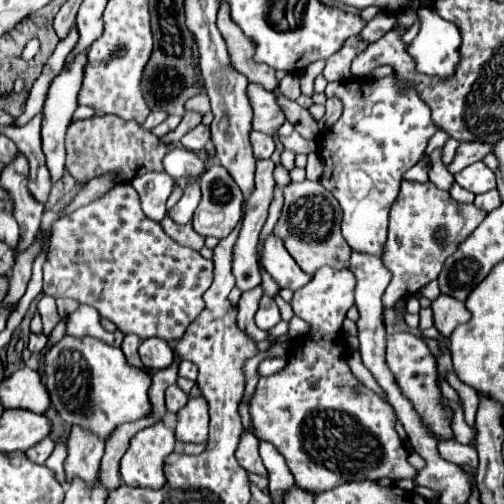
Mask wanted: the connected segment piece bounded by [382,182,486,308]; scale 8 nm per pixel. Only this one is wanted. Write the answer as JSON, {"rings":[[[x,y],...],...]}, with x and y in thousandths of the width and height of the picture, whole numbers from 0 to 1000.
{"rings":[[[798,361],[798,377],[774,413],[774,456],[758,516],[778,540],[778,556],[758,587],[762,607],[778,611],[786,595],[825,583],[841,563],[869,552],[881,516],[901,504],[909,484],[921,480],[960,433],[960,417],[948,417],[940,405],[901,401],[893,381],[865,373],[857,361]]]}

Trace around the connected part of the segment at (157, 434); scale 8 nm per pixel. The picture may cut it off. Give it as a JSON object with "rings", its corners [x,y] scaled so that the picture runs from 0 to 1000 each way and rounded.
{"rings":[[[317,837],[274,857],[258,873],[258,889],[238,917],[242,956],[250,964],[302,972],[325,964],[325,913],[345,893],[345,885],[345,857]]]}

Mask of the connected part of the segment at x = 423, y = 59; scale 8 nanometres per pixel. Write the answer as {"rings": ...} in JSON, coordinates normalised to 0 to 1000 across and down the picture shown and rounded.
{"rings":[[[853,12],[829,20],[837,40],[829,71],[813,83],[810,103],[825,119],[829,143],[885,155],[901,147],[909,127],[913,63],[897,44],[885,44],[861,28]]]}

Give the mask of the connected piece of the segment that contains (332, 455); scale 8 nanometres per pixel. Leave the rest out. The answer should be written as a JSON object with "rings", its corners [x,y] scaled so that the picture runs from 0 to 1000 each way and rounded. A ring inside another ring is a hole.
{"rings":[[[643,528],[627,536],[611,567],[599,567],[583,579],[575,607],[587,627],[619,643],[619,659],[591,679],[567,730],[512,754],[508,778],[492,798],[508,861],[552,889],[552,897],[567,909],[567,921],[579,933],[587,960],[615,976],[659,972],[663,964],[702,952],[821,952],[829,940],[829,933],[810,917],[810,893],[802,889],[798,873],[782,853],[778,810],[762,794],[754,794],[738,774],[722,770],[690,730],[687,687],[675,655],[687,615],[702,603],[702,563],[706,556],[694,536],[663,536]],[[706,770],[714,774],[714,782],[702,778]]]}

